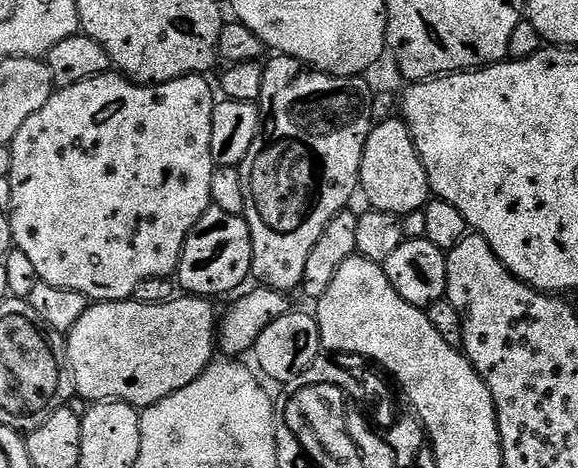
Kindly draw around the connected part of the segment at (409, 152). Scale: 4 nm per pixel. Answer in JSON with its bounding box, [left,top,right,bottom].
[360,115,431,215]

